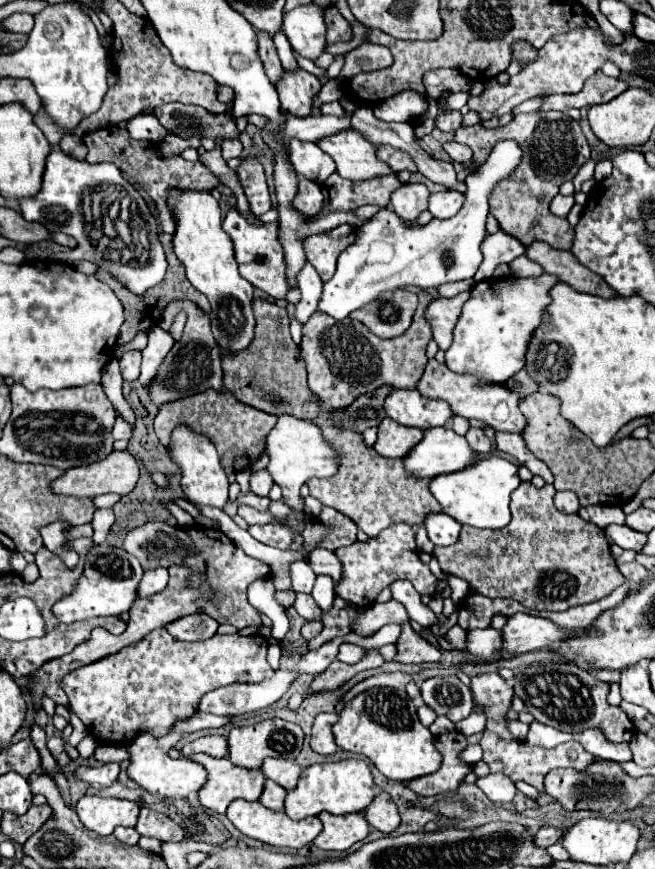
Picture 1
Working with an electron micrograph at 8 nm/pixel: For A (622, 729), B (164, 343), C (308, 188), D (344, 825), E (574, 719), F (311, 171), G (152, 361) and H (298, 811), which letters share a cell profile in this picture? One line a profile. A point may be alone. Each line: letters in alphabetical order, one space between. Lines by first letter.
A E
B G
C
D
F
H

